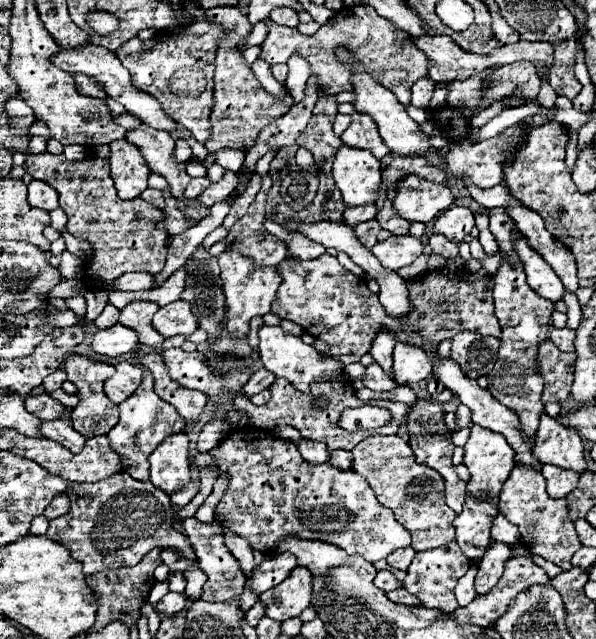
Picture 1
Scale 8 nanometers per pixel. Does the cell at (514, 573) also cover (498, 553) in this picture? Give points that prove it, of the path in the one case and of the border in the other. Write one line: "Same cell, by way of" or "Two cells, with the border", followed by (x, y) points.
Two cells, with the border (478, 595), (487, 595), (499, 583), (499, 580), (501, 579), (501, 576), (504, 572), (504, 565), (507, 563), (507, 560), (510, 557)

